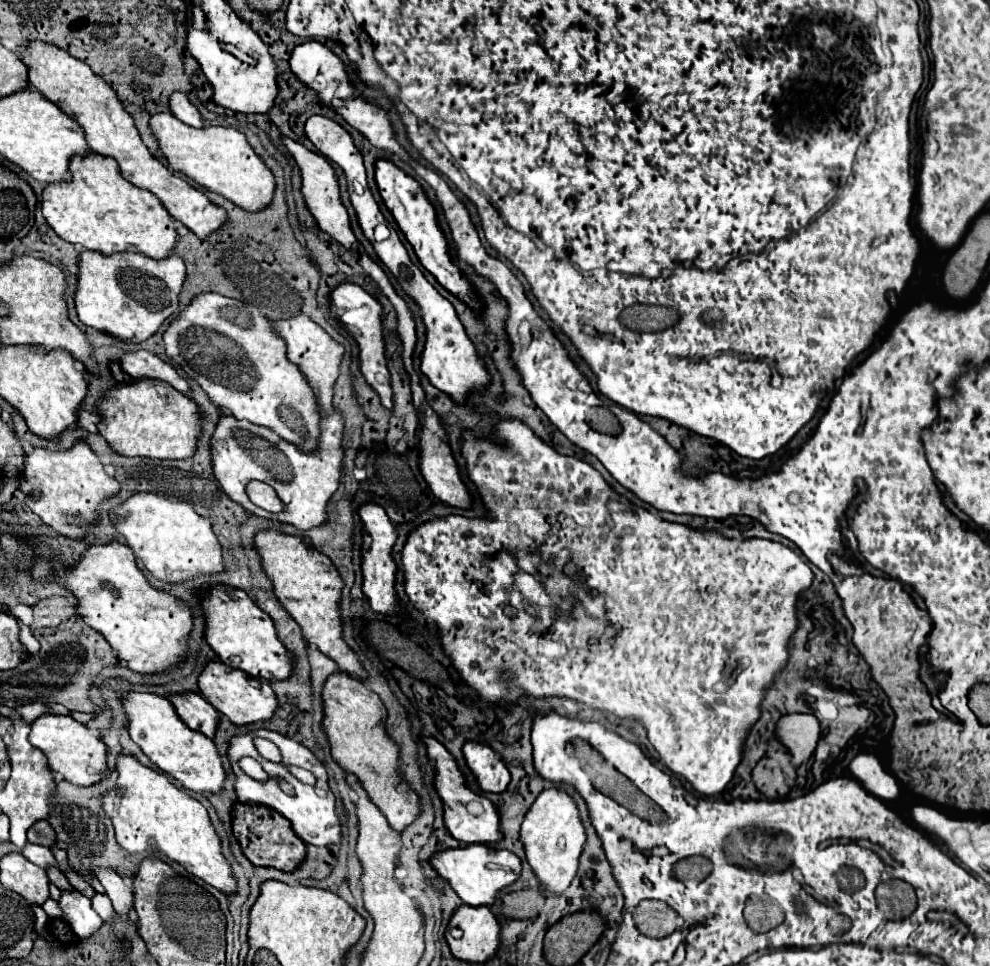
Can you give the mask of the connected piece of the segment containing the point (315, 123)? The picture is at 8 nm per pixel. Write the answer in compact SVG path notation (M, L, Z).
M312 116L306 122L306 136L320 154L344 170L348 180L366 180L362 154L352 136L338 122L326 116Z

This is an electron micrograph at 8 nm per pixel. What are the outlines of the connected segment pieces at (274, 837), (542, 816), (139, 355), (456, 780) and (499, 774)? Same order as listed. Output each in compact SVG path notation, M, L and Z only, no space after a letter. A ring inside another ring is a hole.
M236 804L232 810L232 830L242 846L242 852L256 866L278 868L282 872L294 872L300 868L300 864L306 858L306 844L290 828L290 822L272 808Z
M544 790L528 810L520 830L526 858L540 880L540 888L550 894L562 894L578 872L578 860L586 846L586 828L582 824L576 802L566 790Z
M148 350L128 352L124 354L120 364L136 380L162 380L172 384L176 390L190 394L190 382L184 376L180 376L170 362L164 362Z
M424 738L424 744L428 748L428 758L436 764L436 790L444 802L444 822L446 822L446 828L448 832L460 840L460 842L466 842L466 844L492 844L492 842L498 842L504 838L504 832L500 828L500 818L498 818L498 808L484 796L476 794L470 790L464 774L460 772L456 760L452 758L452 754L434 738ZM468 802L480 802L484 806L484 812L474 816L468 812Z
M466 742L464 758L484 792L504 792L508 788L510 772L504 760L488 744Z

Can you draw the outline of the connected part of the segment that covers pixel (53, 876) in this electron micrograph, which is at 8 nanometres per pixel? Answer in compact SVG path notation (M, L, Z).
M48 868L48 878L50 878L50 882L52 882L56 888L60 888L60 890L74 890L74 888L70 886L68 878L66 878L60 870L56 870L56 868Z

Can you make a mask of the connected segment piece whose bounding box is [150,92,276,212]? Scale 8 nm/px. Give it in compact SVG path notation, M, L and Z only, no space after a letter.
M184 92L172 94L170 108L172 108L172 114L166 112L166 114L152 116L150 128L164 156L168 158L168 164L174 170L184 172L198 184L206 186L208 190L216 194L222 194L224 198L232 200L236 206L244 210L258 212L270 206L274 198L274 190L276 190L276 178L272 170L262 162L262 158L254 152L254 148L248 144L246 136L240 130L224 128L224 126L192 128L192 126L204 126L204 120L198 108L192 104L188 94Z

